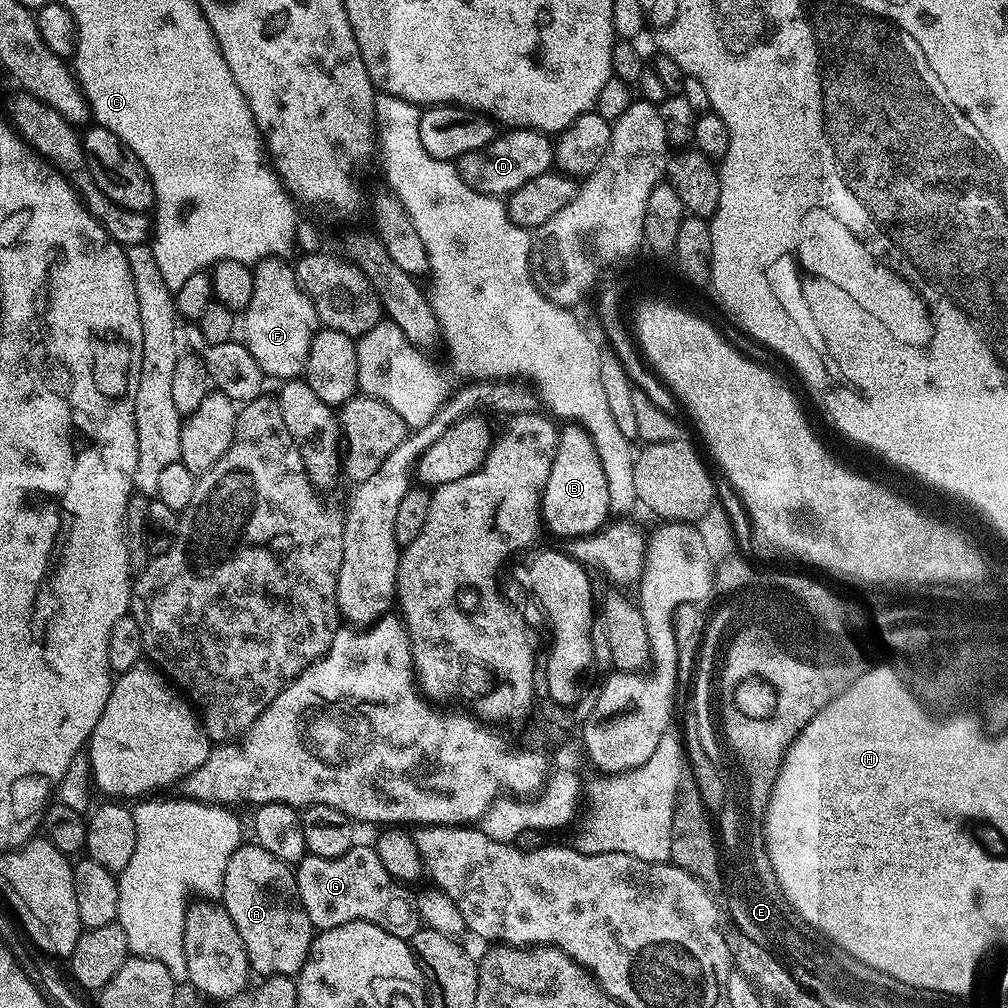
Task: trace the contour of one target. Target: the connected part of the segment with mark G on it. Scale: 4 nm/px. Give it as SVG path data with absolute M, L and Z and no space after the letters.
M357 843L346 854L338 858L318 858L311 854L305 855L294 868L296 874L296 894L300 898L300 905L306 910L313 929L323 930L342 926L346 922L361 920L370 922L374 926L382 926L386 934L394 934L394 938L411 941L422 926L417 897L407 892L405 885L386 874L386 866L382 866L382 858L378 858L375 847Z

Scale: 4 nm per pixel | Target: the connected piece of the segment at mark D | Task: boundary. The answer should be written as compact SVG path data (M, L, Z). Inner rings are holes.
M530 128L505 133L505 136L504 133L499 135L482 150L474 150L458 161L460 177L474 190L488 196L507 197L508 193L518 190L518 186L526 186L530 178L538 178L538 174L549 171L554 164L554 144L545 133L533 132Z

